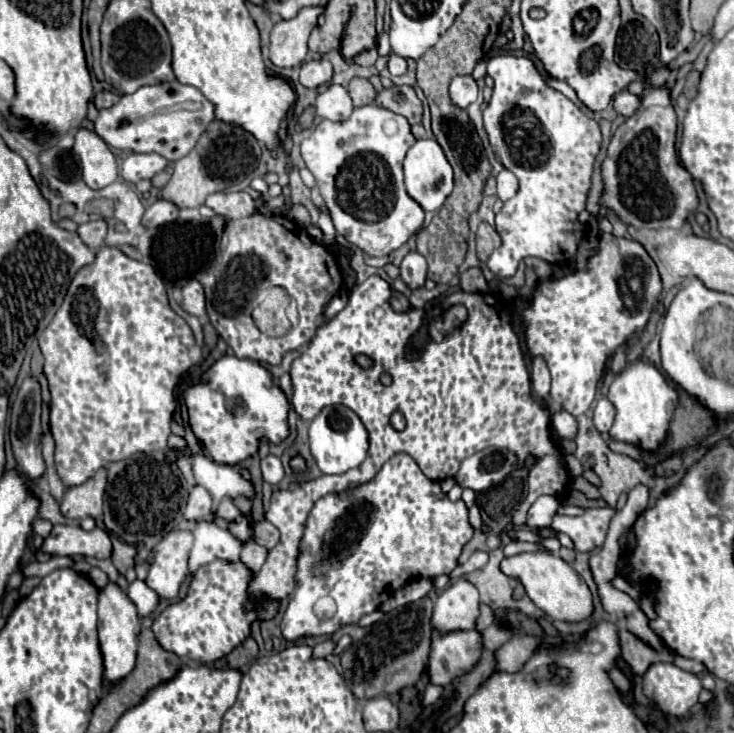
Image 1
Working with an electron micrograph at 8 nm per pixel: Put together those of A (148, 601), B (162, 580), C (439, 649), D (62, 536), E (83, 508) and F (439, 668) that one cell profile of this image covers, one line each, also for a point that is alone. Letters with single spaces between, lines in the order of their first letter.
A
B
C F
D
E

